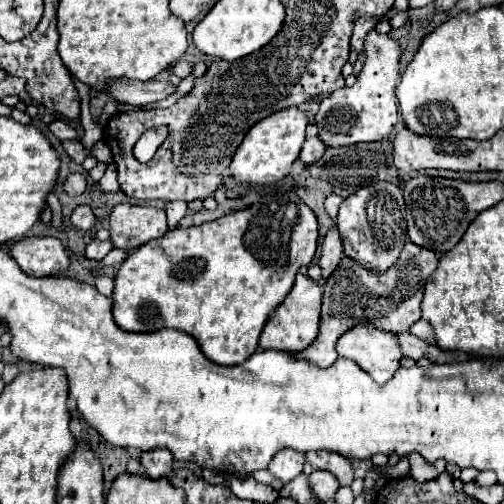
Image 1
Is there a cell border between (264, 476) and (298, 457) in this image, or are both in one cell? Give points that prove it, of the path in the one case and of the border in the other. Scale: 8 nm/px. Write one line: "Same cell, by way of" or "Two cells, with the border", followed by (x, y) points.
Two cells, with the border (267, 469), (274, 476), (276, 476), (276, 478), (279, 478), (283, 483)

